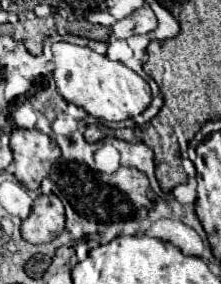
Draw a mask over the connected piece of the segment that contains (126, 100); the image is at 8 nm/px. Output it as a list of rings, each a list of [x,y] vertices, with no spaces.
[[[57,42],[53,44],[53,64],[57,92],[67,102],[83,108],[93,118],[115,122],[135,118],[145,112],[153,100],[149,84],[139,74],[135,74],[121,62],[113,62],[107,56],[93,52],[91,48],[73,46],[69,42]]]

